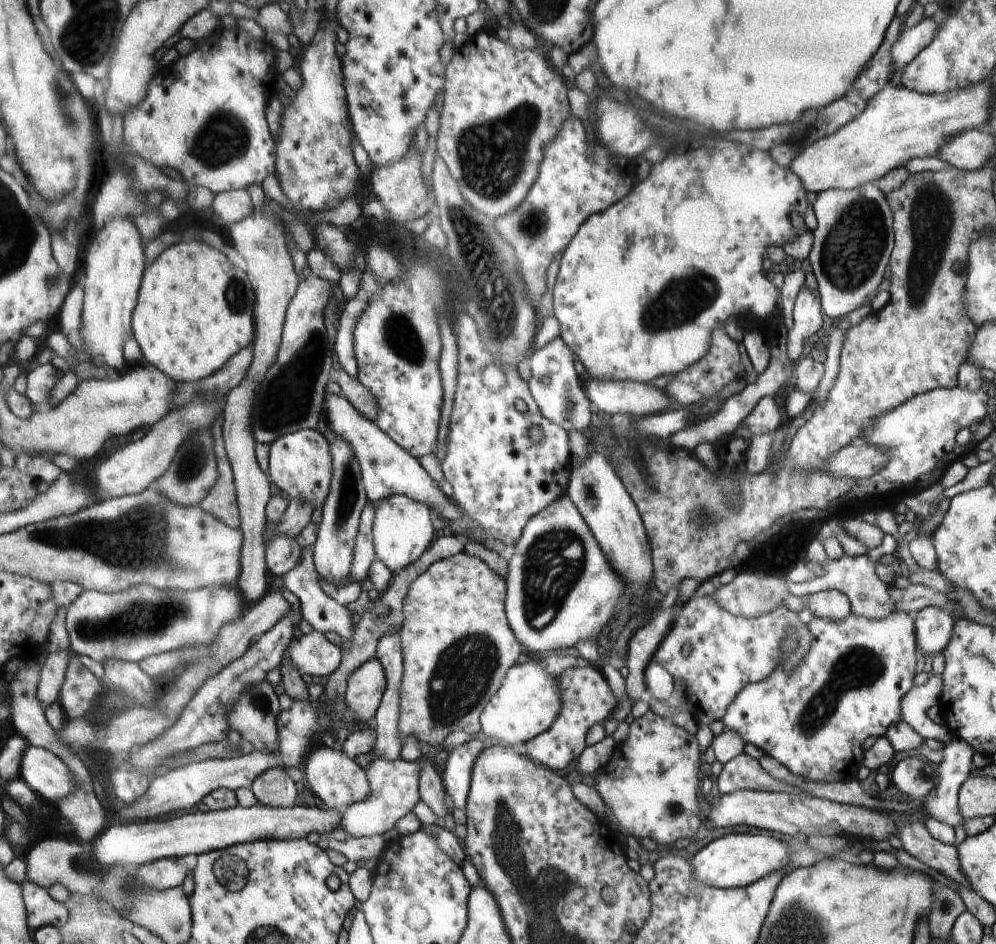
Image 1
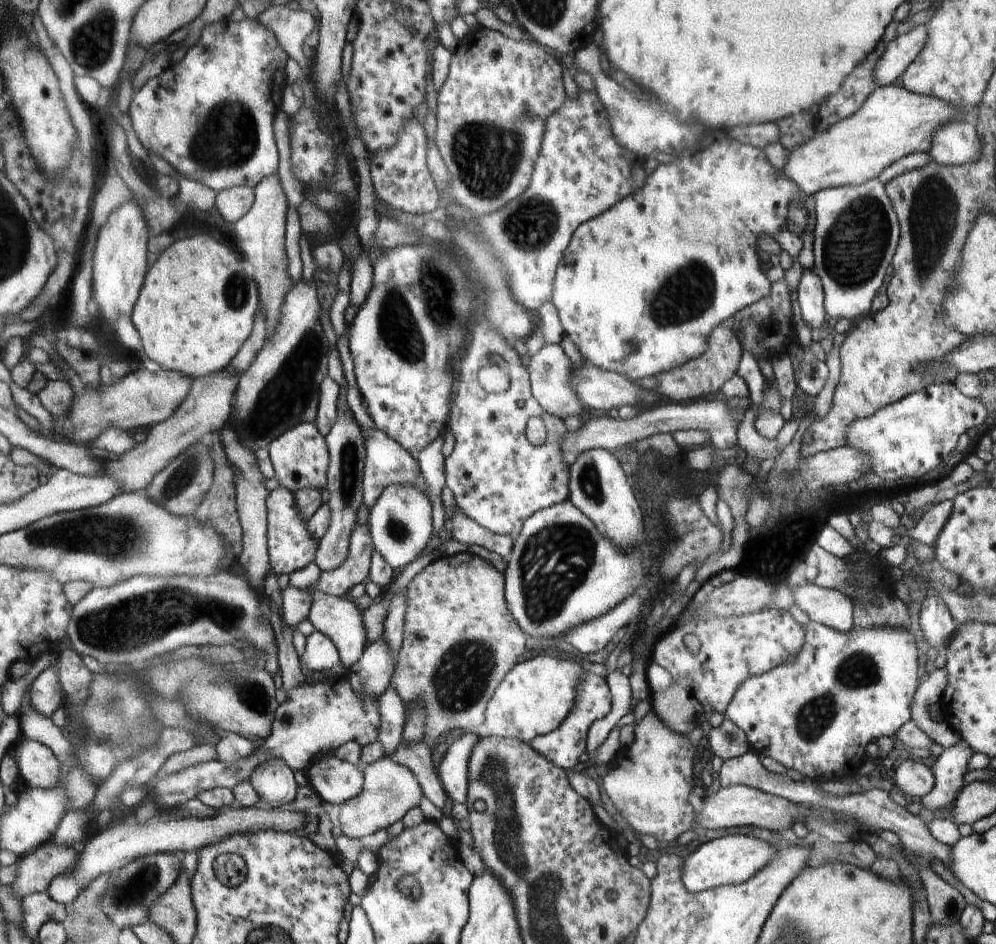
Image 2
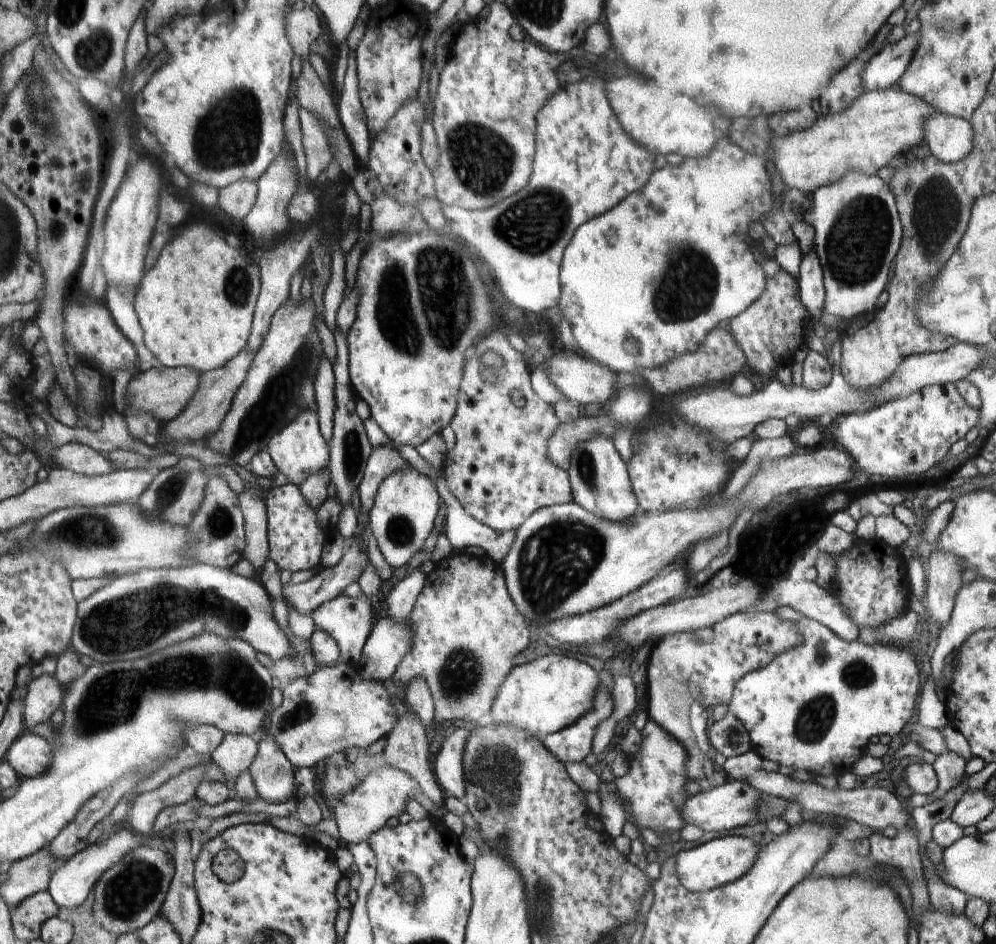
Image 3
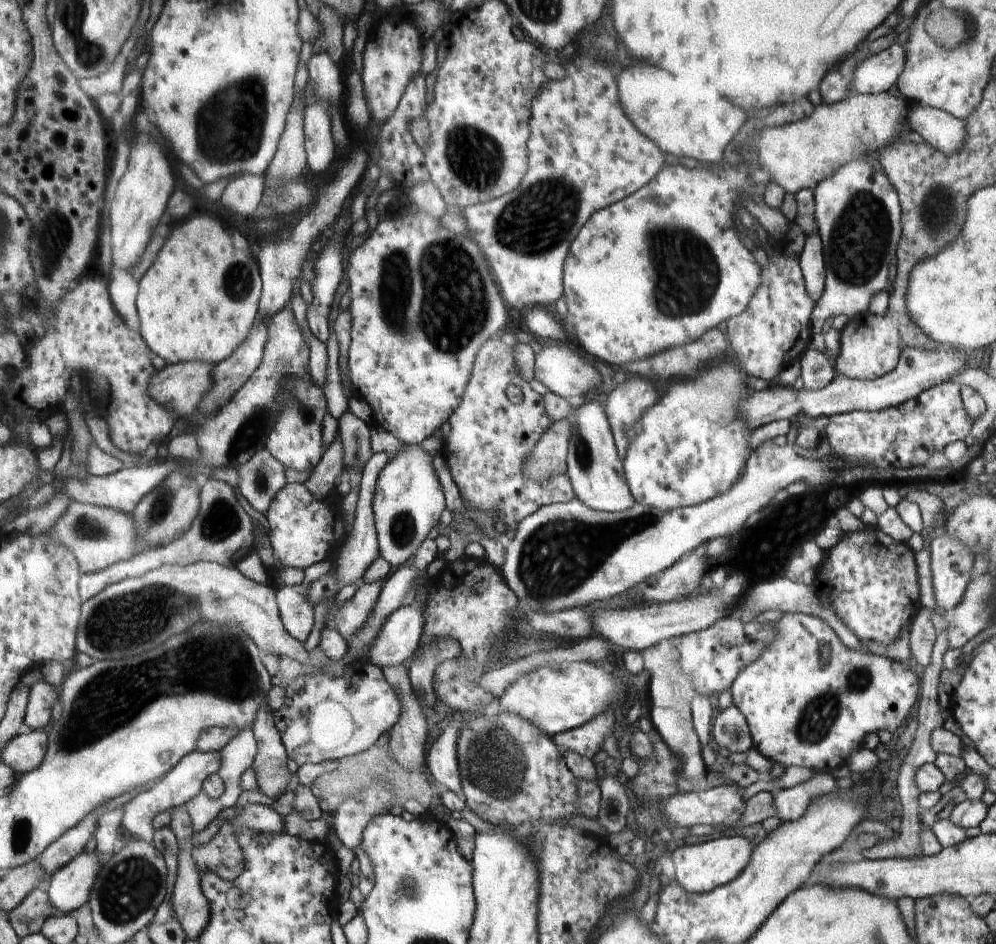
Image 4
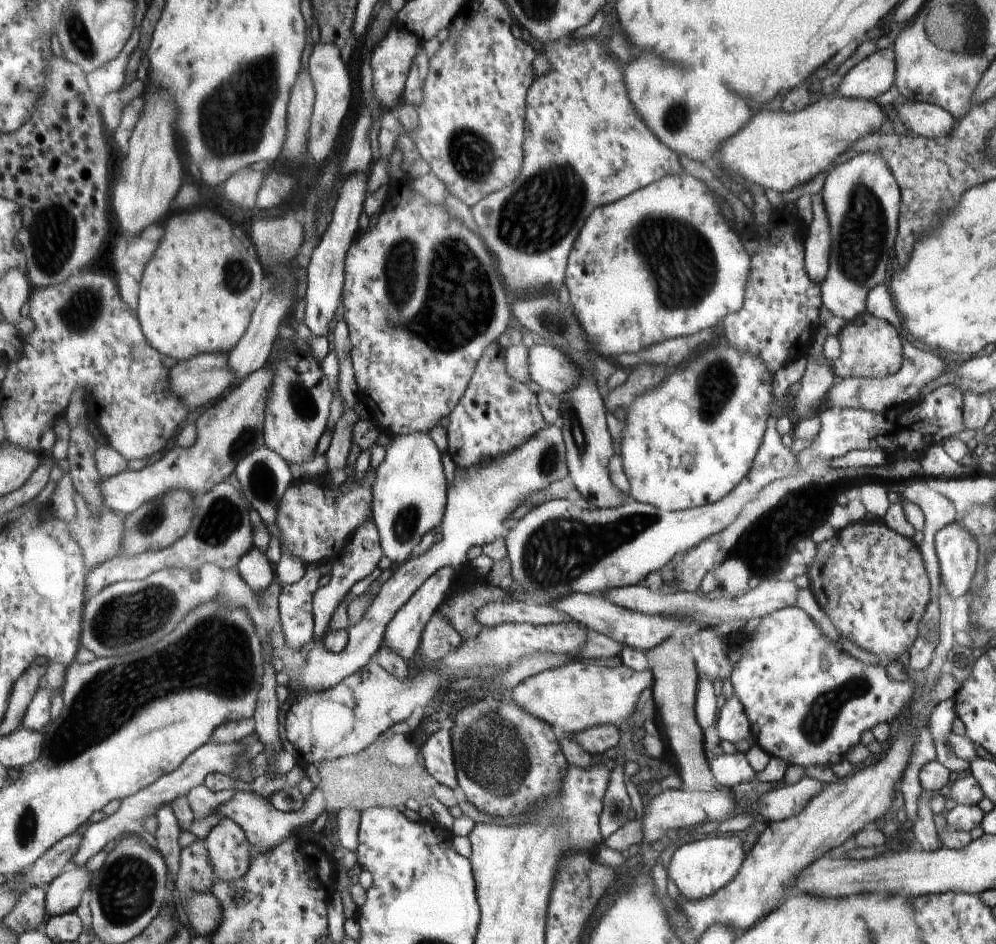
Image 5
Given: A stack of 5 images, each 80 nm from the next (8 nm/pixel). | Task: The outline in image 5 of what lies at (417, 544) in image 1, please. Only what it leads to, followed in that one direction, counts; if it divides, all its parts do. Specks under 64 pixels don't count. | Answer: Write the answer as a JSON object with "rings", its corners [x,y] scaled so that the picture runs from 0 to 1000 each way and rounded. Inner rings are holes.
{"rings":[[[430,458],[396,462],[373,513],[373,549],[381,565],[385,589],[396,597],[406,596],[422,570],[438,559],[448,536],[448,504],[444,481]]]}

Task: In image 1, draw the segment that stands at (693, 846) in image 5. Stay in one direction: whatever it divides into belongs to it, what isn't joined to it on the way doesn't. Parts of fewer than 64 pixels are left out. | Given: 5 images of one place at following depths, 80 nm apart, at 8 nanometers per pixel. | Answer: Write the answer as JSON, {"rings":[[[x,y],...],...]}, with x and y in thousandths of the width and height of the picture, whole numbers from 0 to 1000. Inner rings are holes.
{"rings":[[[769,883],[728,885],[710,894],[695,908],[692,912],[695,919],[694,932],[699,936],[725,942],[752,939],[763,933],[763,930],[791,917],[793,915],[791,903],[793,900],[789,896],[789,905],[787,905],[787,892]]]}

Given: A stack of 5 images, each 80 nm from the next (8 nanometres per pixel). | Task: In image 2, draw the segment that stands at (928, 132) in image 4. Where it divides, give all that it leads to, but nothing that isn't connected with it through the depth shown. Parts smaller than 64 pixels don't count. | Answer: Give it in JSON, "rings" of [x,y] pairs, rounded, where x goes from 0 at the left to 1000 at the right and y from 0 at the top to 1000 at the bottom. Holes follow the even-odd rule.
{"rings":[[[958,127],[942,136],[936,144],[934,164],[946,175],[966,175],[978,172],[984,163],[984,146],[976,128]]]}

